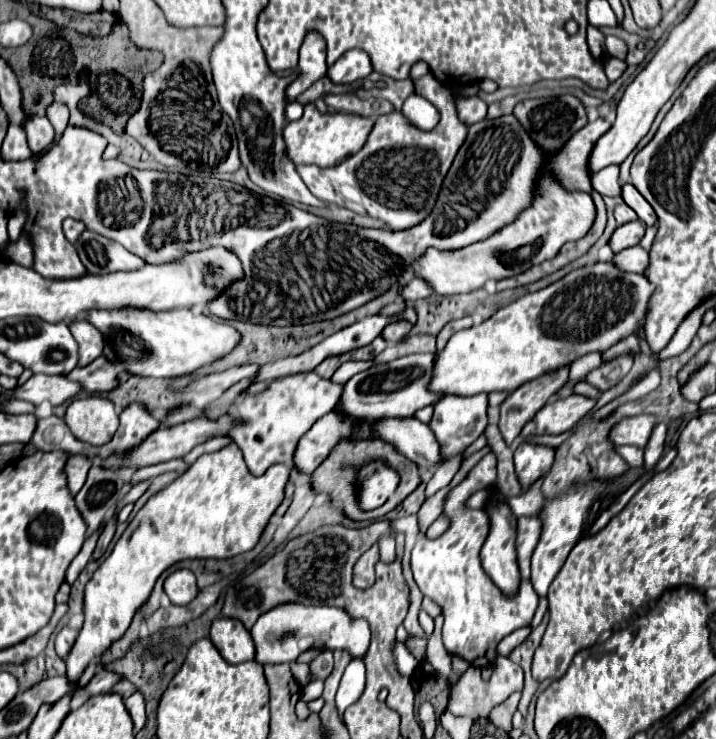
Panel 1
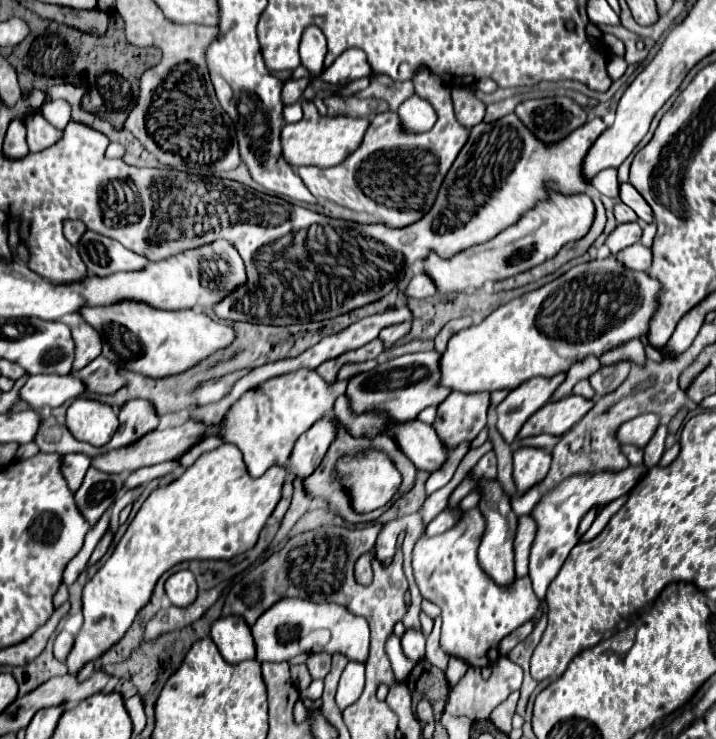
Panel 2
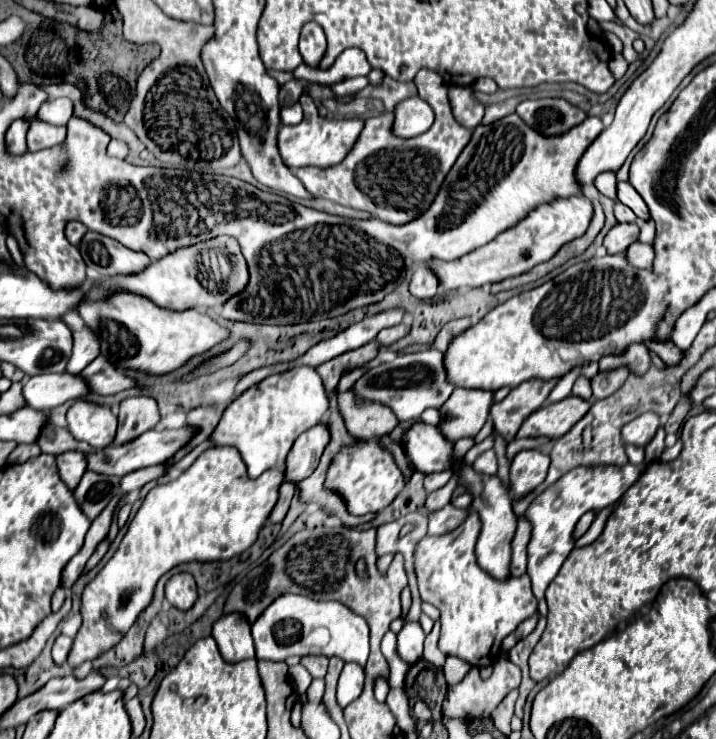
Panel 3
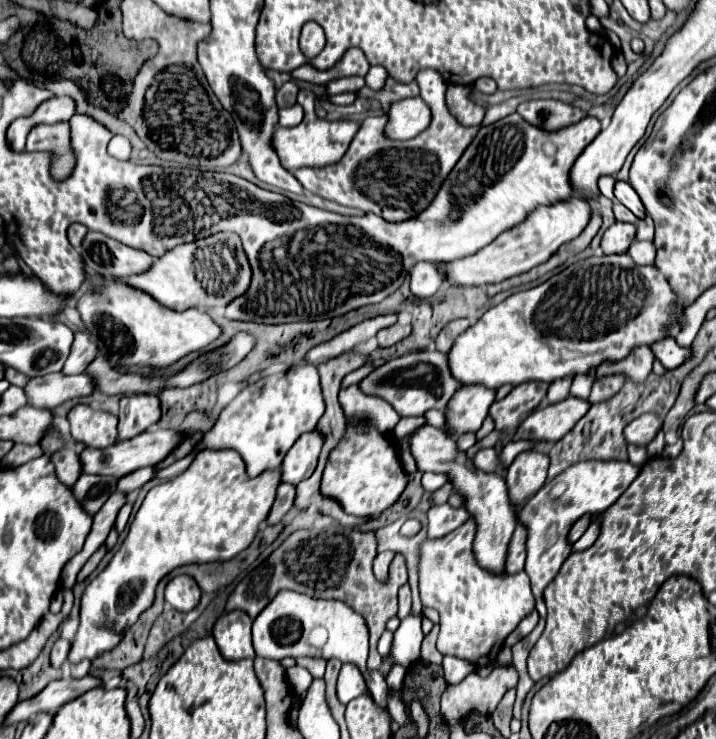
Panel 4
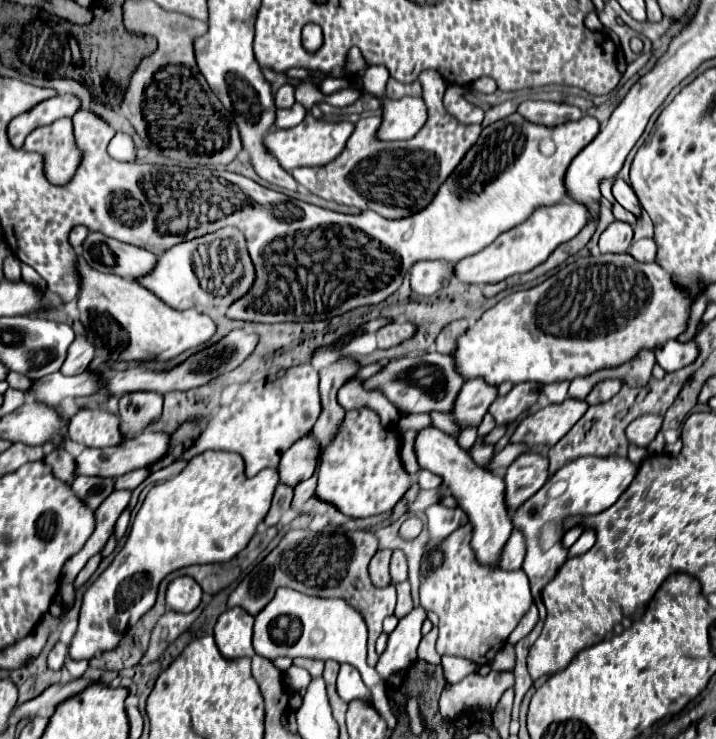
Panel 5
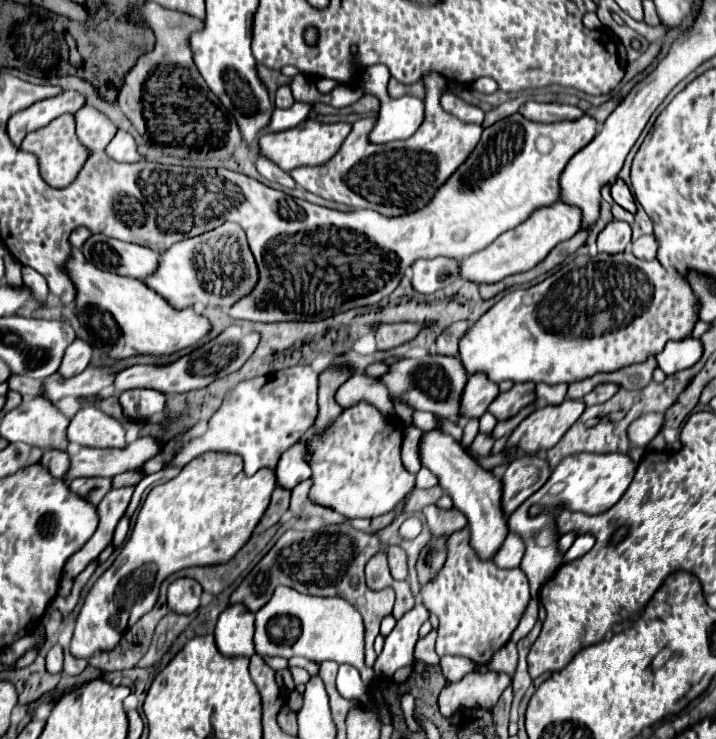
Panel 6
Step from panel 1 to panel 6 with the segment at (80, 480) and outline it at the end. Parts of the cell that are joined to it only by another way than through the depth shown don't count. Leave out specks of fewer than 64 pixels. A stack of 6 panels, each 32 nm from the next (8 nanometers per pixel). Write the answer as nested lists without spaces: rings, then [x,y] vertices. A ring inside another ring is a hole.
[[[46,450],[44,456],[38,460],[38,464],[46,466],[52,476],[62,478],[66,474],[66,470],[68,470],[70,456],[66,452],[60,452],[60,450]]]

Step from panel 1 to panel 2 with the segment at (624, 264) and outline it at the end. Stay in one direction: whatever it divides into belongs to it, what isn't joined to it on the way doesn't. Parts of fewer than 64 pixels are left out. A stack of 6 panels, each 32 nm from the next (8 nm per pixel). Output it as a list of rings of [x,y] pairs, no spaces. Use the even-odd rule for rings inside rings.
[[[640,242],[630,246],[624,252],[618,252],[618,260],[622,260],[632,270],[650,270],[652,264],[652,250],[644,248]]]

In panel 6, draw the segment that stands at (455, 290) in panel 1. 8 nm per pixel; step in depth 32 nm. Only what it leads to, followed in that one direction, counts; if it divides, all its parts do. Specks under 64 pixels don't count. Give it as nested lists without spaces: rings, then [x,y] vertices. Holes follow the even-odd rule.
[[[562,202],[538,208],[528,220],[524,220],[516,228],[500,234],[490,246],[464,258],[464,262],[460,266],[460,274],[466,280],[478,282],[478,284],[484,284],[484,282],[490,284],[490,282],[500,282],[506,276],[526,272],[526,270],[534,268],[538,262],[542,262],[558,242],[572,238],[580,230],[580,220],[582,220],[580,210],[572,208],[568,204],[562,204]]]

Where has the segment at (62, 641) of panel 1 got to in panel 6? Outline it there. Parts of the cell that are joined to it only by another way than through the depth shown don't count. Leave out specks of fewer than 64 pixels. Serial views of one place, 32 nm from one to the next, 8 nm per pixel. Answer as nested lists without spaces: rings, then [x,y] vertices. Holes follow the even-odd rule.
[[[56,644],[50,652],[48,652],[48,656],[46,656],[46,670],[50,672],[50,674],[58,674],[58,672],[62,672],[62,646],[60,644]]]

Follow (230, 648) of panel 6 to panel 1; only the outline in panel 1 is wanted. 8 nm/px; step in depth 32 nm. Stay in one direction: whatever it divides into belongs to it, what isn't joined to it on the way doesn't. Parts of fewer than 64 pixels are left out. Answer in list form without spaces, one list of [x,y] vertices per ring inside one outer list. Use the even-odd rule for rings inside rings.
[[[218,618],[212,624],[210,640],[230,664],[254,660],[254,644],[250,632],[236,618]]]

